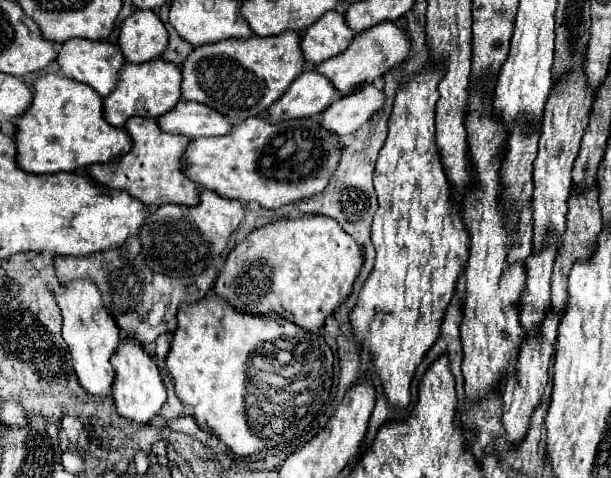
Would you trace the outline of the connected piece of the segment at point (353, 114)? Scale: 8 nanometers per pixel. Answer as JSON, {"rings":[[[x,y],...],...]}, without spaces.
{"rings":[[[366,84],[362,90],[332,102],[318,116],[318,124],[336,136],[352,134],[362,124],[366,124],[370,116],[382,108],[382,104],[384,104],[382,90],[378,90],[374,84]]]}

